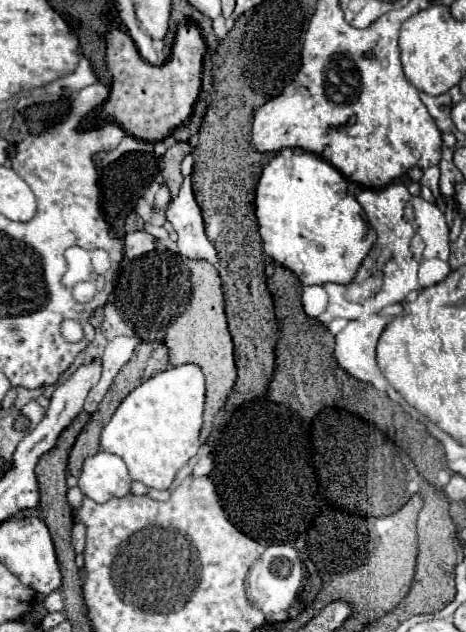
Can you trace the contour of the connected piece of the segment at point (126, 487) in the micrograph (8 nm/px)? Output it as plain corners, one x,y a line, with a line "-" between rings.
100,450
84,460
78,488
94,502
104,504
110,498
124,498
130,494
130,486
132,480
122,458

